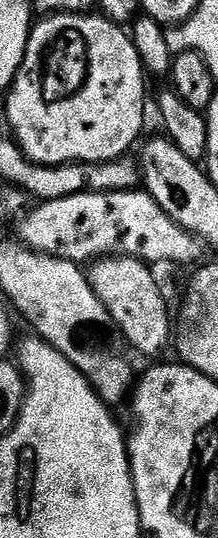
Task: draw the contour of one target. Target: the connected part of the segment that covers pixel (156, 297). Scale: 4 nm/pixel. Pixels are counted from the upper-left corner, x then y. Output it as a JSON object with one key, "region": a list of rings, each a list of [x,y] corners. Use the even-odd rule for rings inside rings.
{"region":[[[107,256],[93,261],[88,268],[92,290],[96,298],[104,302],[121,339],[142,356],[160,355],[166,343],[172,340],[170,308],[166,305],[166,296],[157,278],[150,272],[153,272],[151,265],[131,256]]]}

